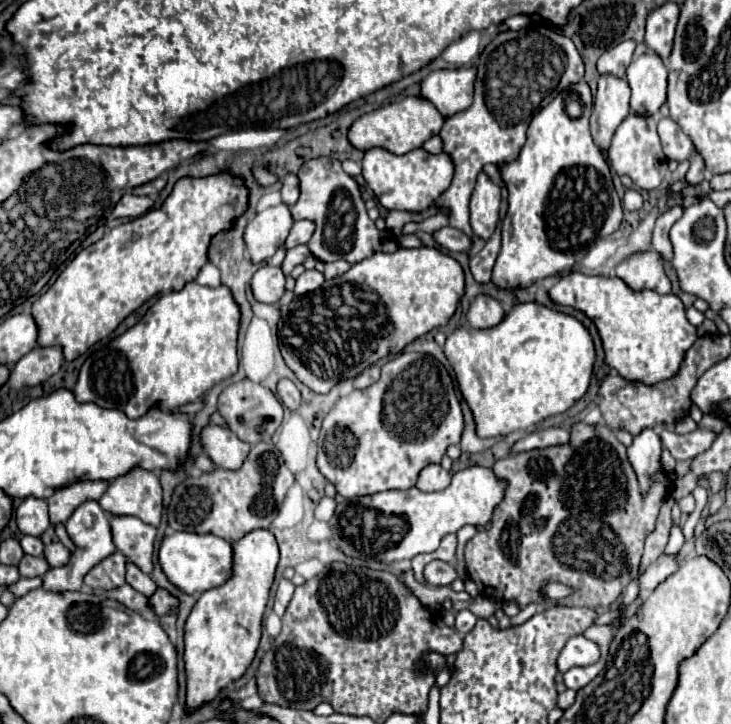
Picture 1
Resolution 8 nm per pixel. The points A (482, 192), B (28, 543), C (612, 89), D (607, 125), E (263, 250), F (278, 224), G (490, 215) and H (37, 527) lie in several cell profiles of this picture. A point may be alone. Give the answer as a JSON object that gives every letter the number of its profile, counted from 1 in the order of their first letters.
{"A":1,"B":2,"C":3,"D":3,"E":4,"F":4,"G":1,"H":5}

